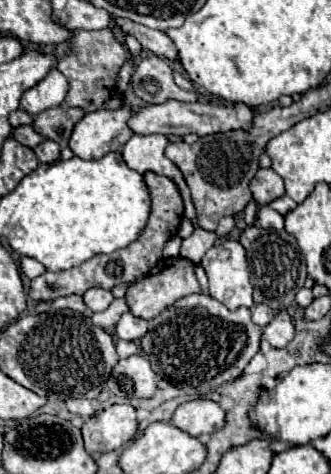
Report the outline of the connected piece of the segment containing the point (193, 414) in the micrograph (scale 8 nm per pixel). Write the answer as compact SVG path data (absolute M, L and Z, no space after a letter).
M198 398L178 406L172 416L172 424L190 436L212 434L226 424L226 410L214 400Z

